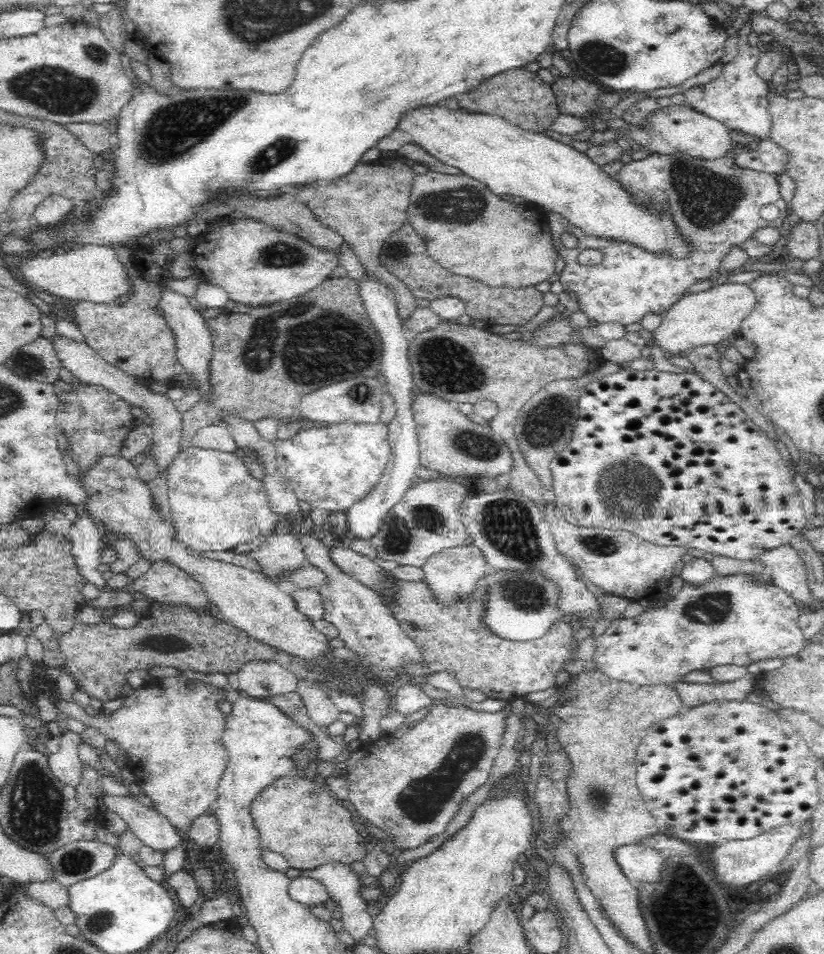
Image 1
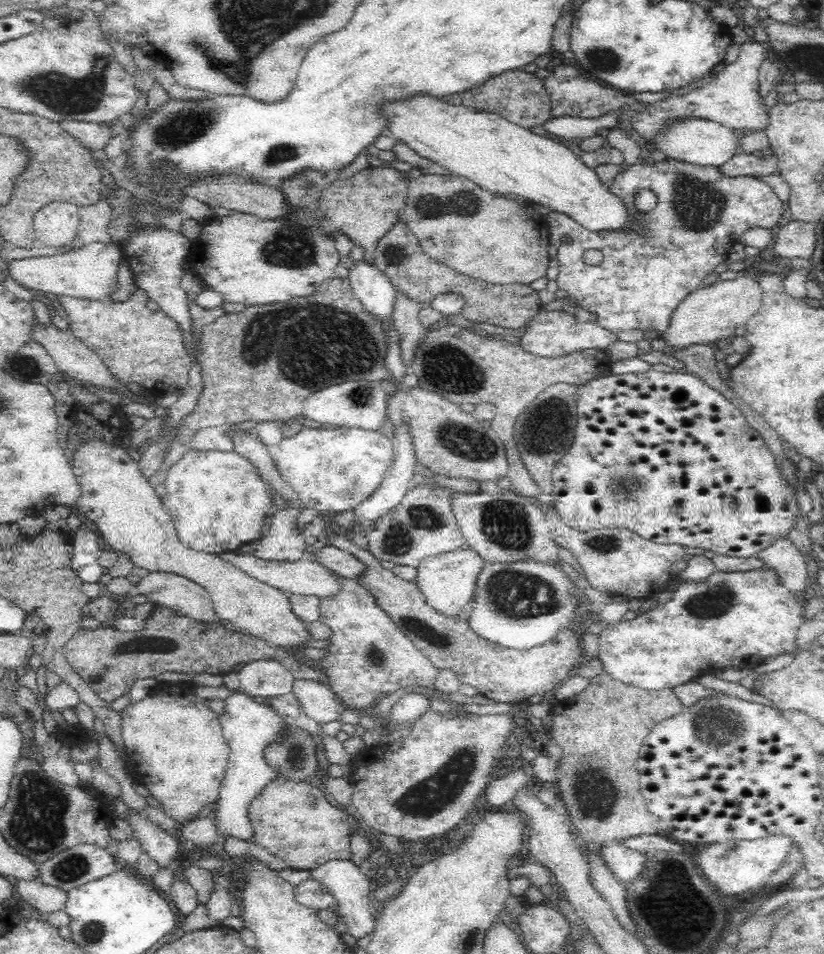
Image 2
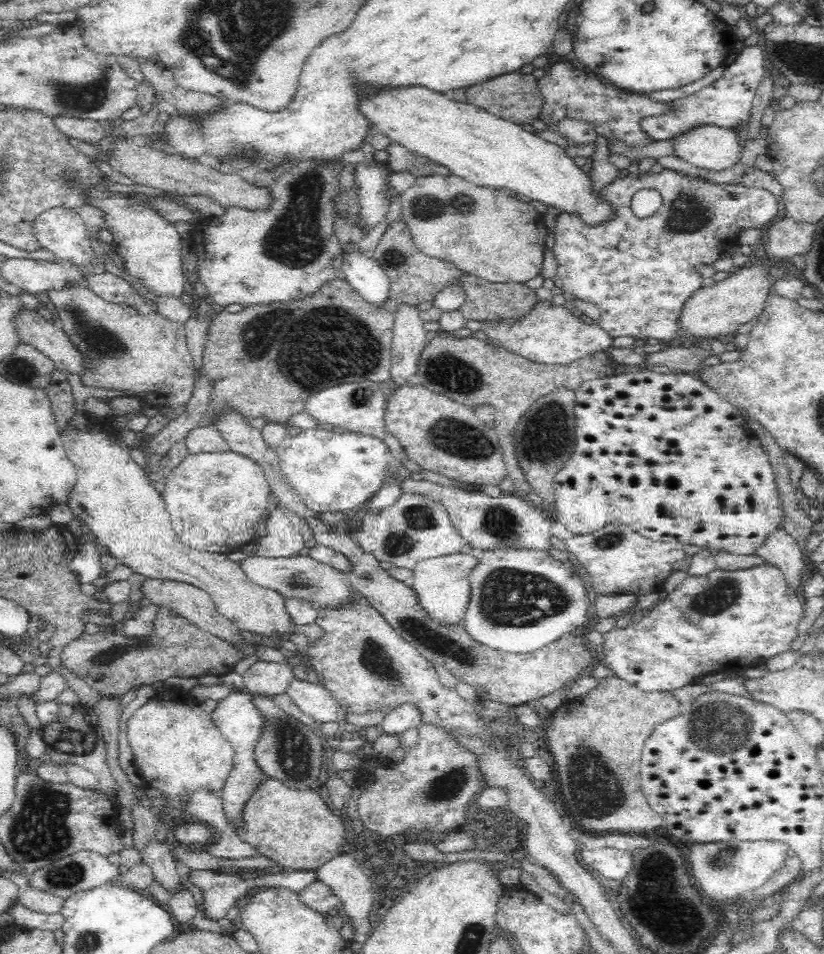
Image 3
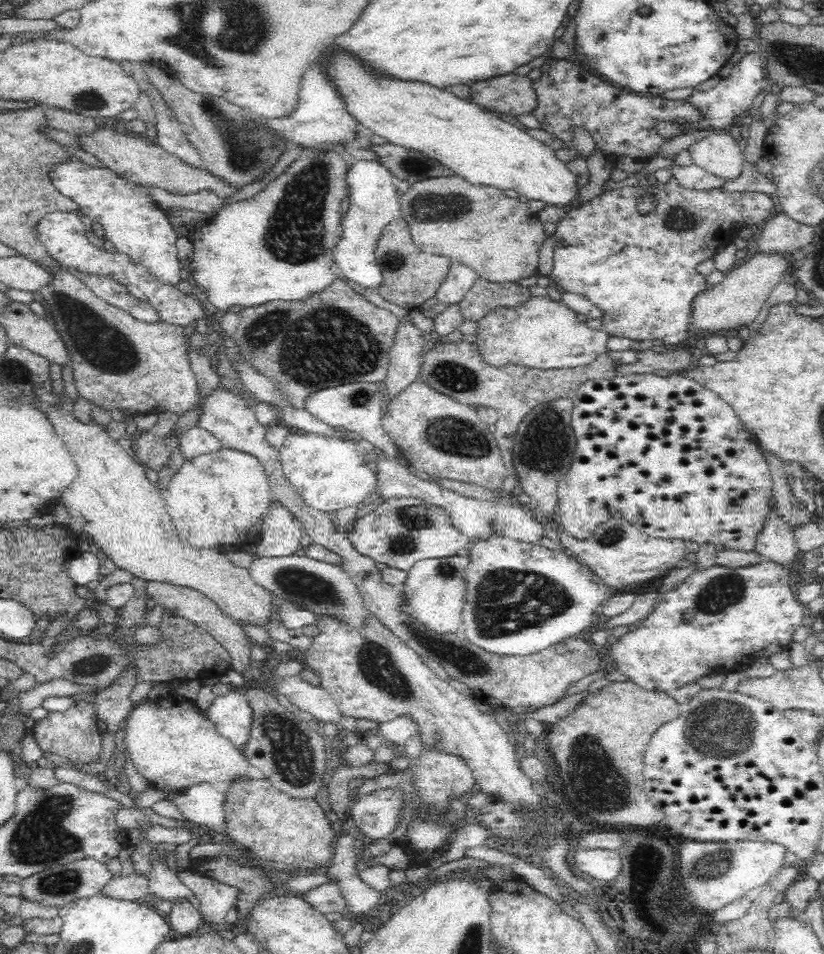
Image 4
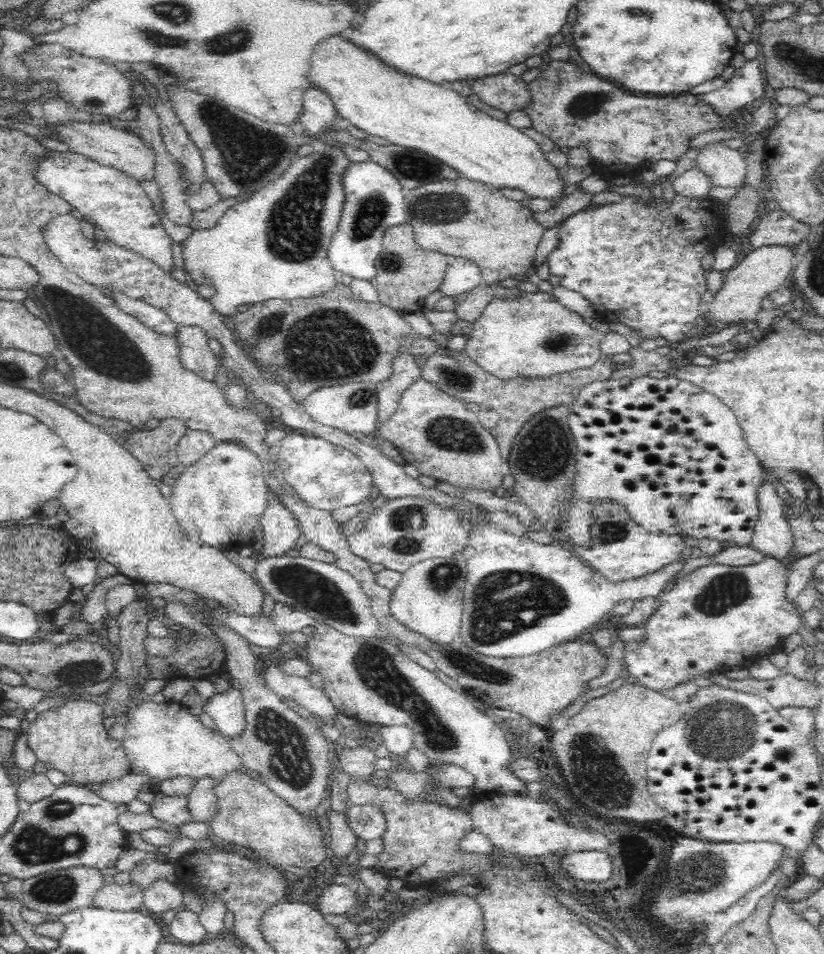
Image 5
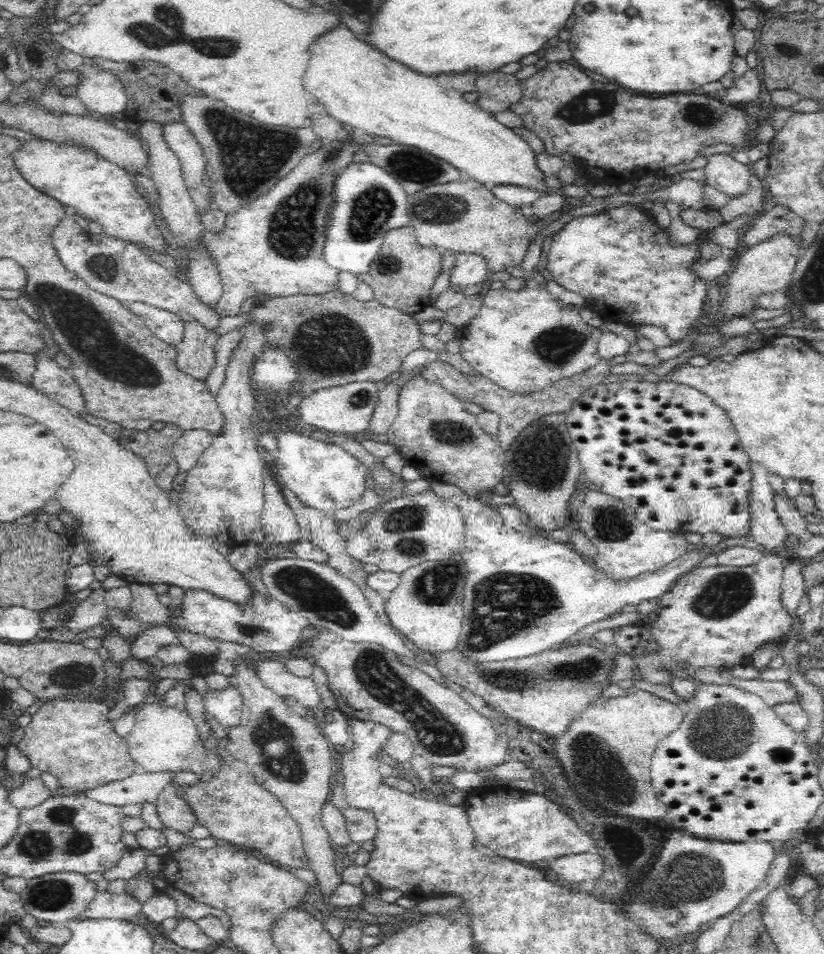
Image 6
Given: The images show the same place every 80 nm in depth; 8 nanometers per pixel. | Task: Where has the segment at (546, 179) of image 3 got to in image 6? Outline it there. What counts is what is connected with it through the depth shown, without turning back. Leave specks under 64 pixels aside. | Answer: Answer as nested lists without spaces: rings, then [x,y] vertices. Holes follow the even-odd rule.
[[[342,24],[339,28],[336,28],[333,32],[328,35],[322,36],[320,39],[312,42],[309,50],[309,63],[306,72],[303,76],[304,88],[310,94],[312,94],[315,100],[320,101],[321,108],[326,109],[332,117],[341,123],[350,124],[354,129],[360,129],[365,133],[372,136],[382,136],[382,138],[390,138],[394,140],[396,144],[402,144],[404,146],[416,147],[448,164],[451,164],[454,168],[457,168],[463,177],[467,179],[473,179],[476,182],[480,182],[491,188],[495,186],[519,186],[520,188],[527,188],[528,190],[535,190],[540,194],[548,195],[550,192],[550,186],[546,184],[546,176],[542,169],[540,169],[538,164],[538,159],[536,159],[536,154],[532,149],[532,146],[522,138],[518,136],[513,128],[509,128],[504,124],[498,122],[494,119],[493,115],[488,111],[482,109],[476,103],[468,103],[462,93],[458,92],[456,89],[445,85],[439,79],[428,78],[427,76],[422,76],[417,72],[412,72],[409,68],[390,60],[387,56],[384,56],[380,51],[375,48],[369,47],[364,44],[362,40],[358,39],[355,34],[350,31],[345,24]]]

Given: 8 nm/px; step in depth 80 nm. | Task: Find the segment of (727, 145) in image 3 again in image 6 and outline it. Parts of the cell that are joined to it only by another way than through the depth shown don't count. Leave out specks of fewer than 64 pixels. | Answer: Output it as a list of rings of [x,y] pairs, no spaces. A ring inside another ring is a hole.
[[[728,153],[710,154],[703,169],[706,184],[732,197],[747,189],[748,178],[751,176],[748,166],[734,160],[734,156]]]

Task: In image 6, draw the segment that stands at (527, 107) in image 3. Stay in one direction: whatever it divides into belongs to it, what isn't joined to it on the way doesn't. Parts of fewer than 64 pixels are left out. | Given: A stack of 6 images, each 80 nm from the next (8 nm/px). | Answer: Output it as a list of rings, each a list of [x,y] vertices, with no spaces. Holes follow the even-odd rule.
[[[499,71],[477,75],[475,91],[478,94],[475,103],[491,114],[506,112],[524,98],[520,81],[514,74]]]

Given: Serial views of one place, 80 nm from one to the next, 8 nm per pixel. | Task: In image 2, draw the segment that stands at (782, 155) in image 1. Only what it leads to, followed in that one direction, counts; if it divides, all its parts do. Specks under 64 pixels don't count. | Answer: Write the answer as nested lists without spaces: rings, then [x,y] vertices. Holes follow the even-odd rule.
[[[768,145],[760,151],[760,156],[754,156],[754,153],[734,154],[720,169],[727,176],[768,176],[778,173],[778,155],[774,153],[774,149]]]

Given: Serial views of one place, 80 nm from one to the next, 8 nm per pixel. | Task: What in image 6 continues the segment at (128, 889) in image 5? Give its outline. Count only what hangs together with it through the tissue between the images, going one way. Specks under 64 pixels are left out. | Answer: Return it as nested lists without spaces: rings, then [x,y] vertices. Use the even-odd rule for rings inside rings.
[[[97,892],[87,906],[82,916],[92,918],[118,918],[119,920],[132,920],[137,918],[143,910],[142,901],[136,895],[128,892],[114,894],[114,892]]]

